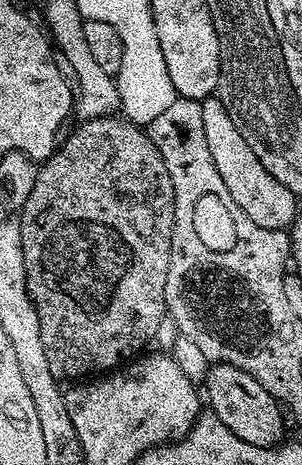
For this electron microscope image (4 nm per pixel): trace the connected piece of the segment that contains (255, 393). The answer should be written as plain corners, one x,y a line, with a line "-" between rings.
217,363
209,366
204,380
204,397
210,400
209,408
214,416
218,417
236,439
244,443
252,443
252,447
264,447
265,449
275,448
283,440
282,417
284,418
283,406
248,371
240,371
240,367
231,365
220,365

